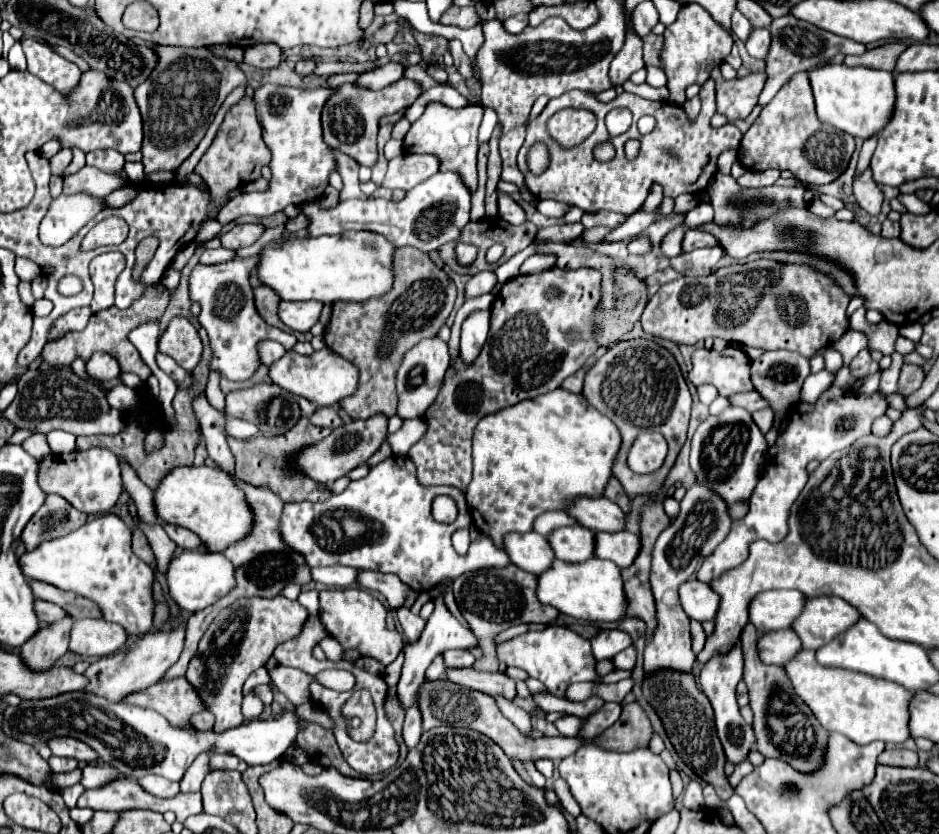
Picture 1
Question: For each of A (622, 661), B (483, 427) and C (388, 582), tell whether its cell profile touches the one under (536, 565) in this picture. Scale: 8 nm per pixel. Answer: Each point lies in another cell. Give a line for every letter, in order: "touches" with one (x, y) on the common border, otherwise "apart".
A: apart
B: touches (512, 531)
C: apart

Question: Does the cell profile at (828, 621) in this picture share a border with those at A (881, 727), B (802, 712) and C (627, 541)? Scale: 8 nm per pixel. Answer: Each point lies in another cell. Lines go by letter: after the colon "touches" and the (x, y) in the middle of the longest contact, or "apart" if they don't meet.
A: touches (808, 648)
B: apart
C: apart

